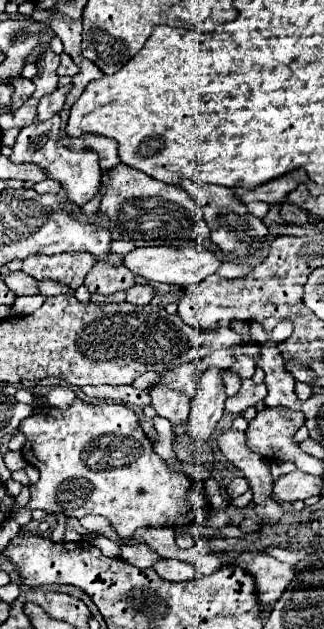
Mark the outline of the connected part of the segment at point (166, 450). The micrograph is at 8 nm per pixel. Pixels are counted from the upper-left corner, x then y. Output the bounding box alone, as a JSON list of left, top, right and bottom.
[153,415,175,461]

